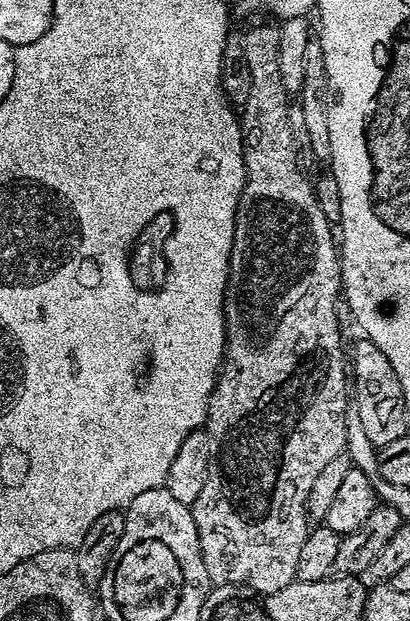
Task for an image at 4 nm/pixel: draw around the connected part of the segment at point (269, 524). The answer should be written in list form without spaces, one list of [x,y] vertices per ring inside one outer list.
[[[276,25],[253,26],[246,34],[243,34],[241,38],[241,46],[245,50],[245,59],[247,60],[247,72],[251,72],[251,92],[247,92],[247,100],[243,104],[243,109],[239,114],[241,120],[241,143],[245,149],[245,187],[243,188],[243,196],[239,202],[239,208],[237,209],[237,216],[235,218],[235,236],[233,237],[231,256],[229,257],[229,280],[225,285],[225,361],[221,363],[221,372],[217,375],[217,383],[215,384],[213,395],[209,401],[207,430],[212,437],[212,470],[207,476],[207,482],[203,485],[203,490],[200,492],[198,499],[191,505],[195,528],[199,532],[199,548],[203,556],[203,564],[207,568],[207,576],[209,577],[210,583],[218,586],[247,586],[250,590],[261,596],[279,592],[283,588],[290,586],[292,582],[297,581],[299,552],[303,549],[303,540],[307,540],[311,529],[307,500],[308,497],[311,496],[311,488],[314,487],[315,480],[319,477],[319,472],[323,472],[323,467],[326,466],[330,460],[335,460],[335,456],[345,453],[345,445],[347,444],[347,415],[351,410],[351,374],[347,369],[346,347],[345,350],[341,347],[341,318],[337,315],[337,298],[339,302],[339,295],[343,290],[341,284],[341,255],[339,253],[338,243],[335,241],[334,227],[327,220],[327,216],[323,216],[323,208],[319,208],[319,200],[317,199],[317,191],[314,183],[312,181],[308,182],[308,180],[305,179],[305,174],[301,171],[300,164],[297,163],[297,138],[293,135],[293,122],[289,119],[289,101],[291,101],[291,95],[288,90],[283,88],[283,80],[279,76],[280,35],[280,29],[278,29]]]

